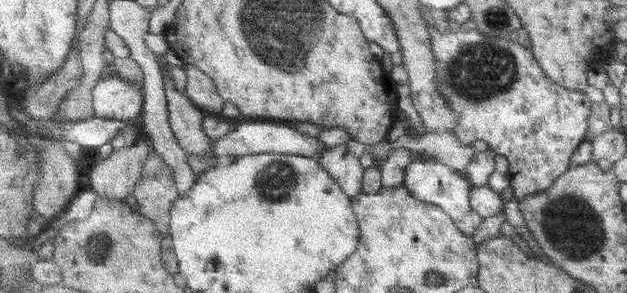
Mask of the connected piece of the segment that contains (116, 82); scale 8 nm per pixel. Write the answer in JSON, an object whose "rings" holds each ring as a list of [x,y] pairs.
{"rings":[[[121,76],[101,77],[95,89],[96,116],[116,120],[134,120],[144,112],[144,93]]]}

